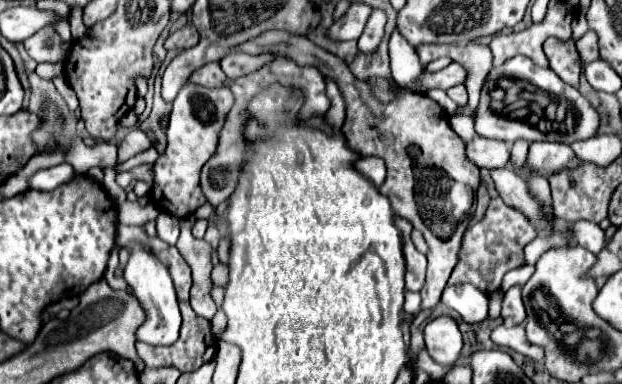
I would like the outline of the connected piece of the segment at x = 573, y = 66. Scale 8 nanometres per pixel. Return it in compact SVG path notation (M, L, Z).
M547 38L543 44L543 52L551 64L551 70L567 84L579 86L579 74L581 74L581 60L575 48L575 42L561 42L557 38Z

